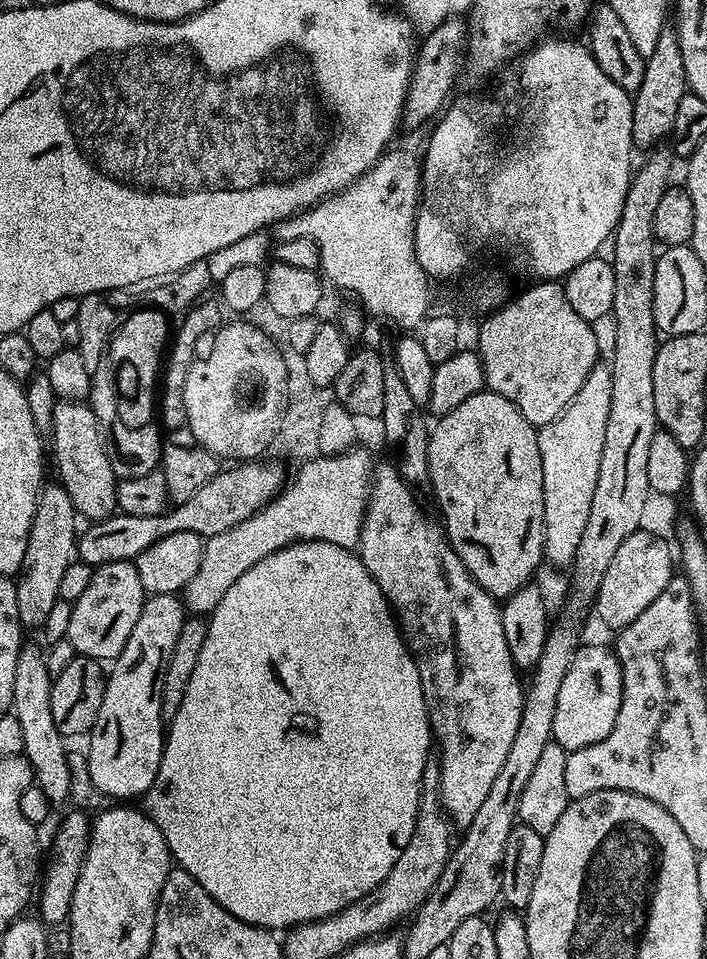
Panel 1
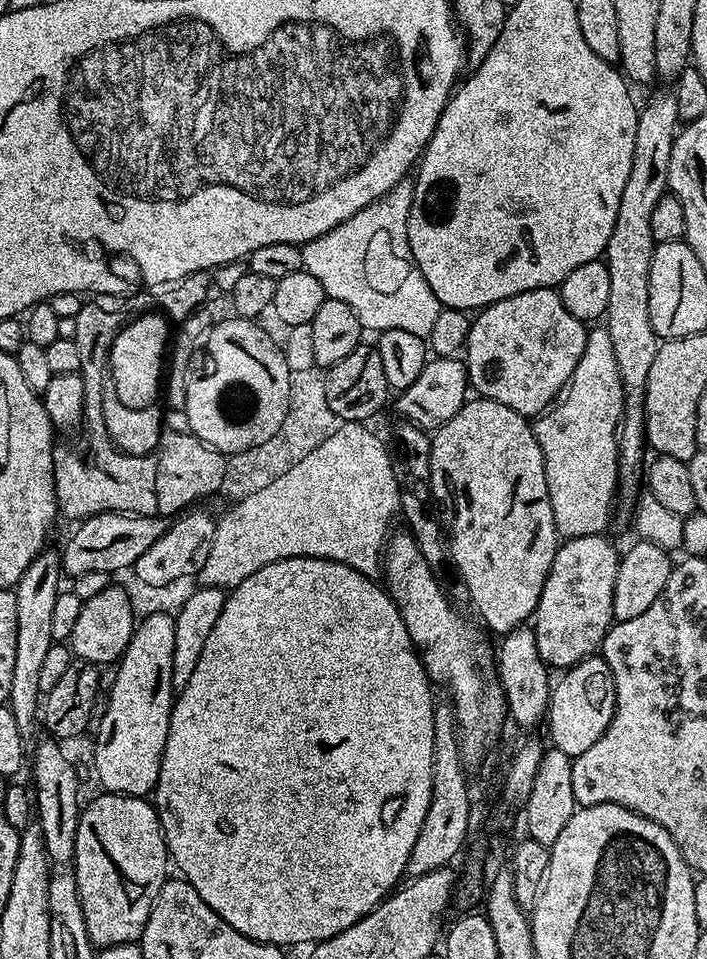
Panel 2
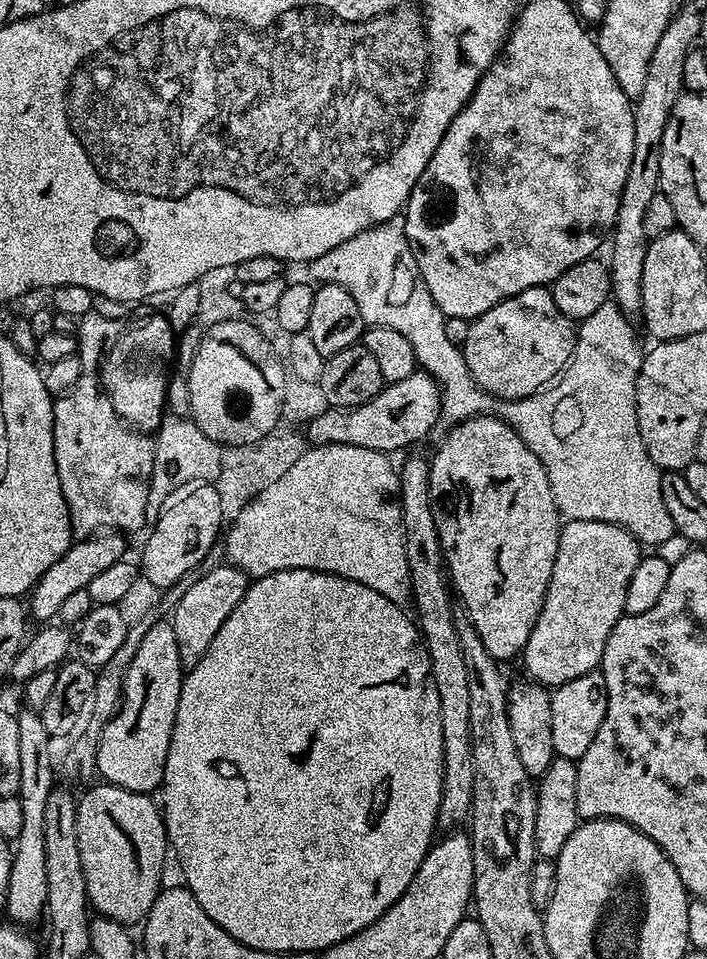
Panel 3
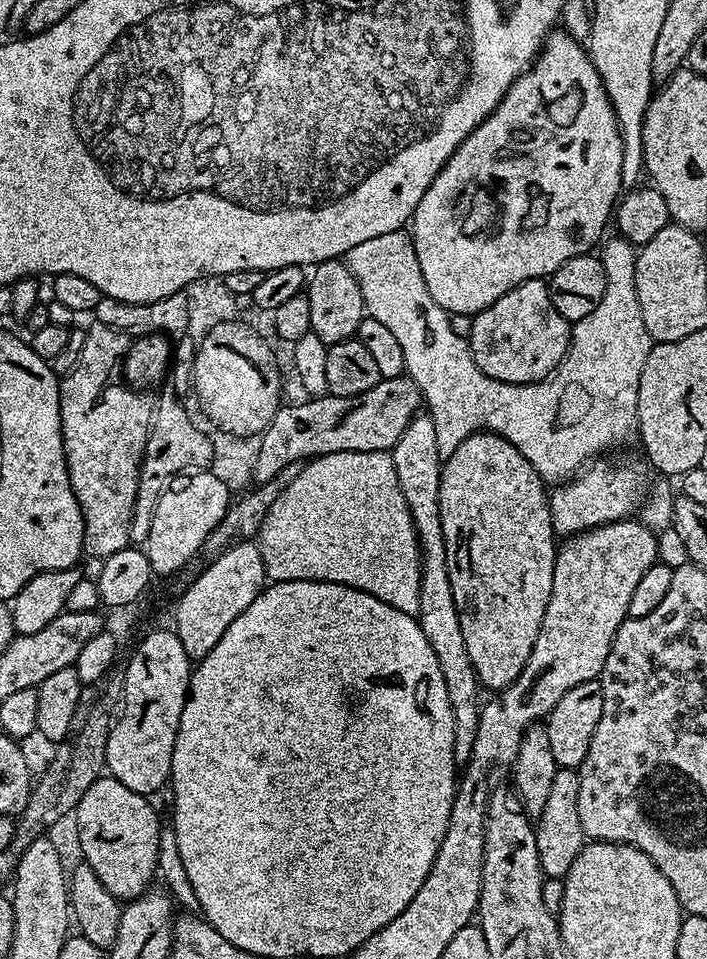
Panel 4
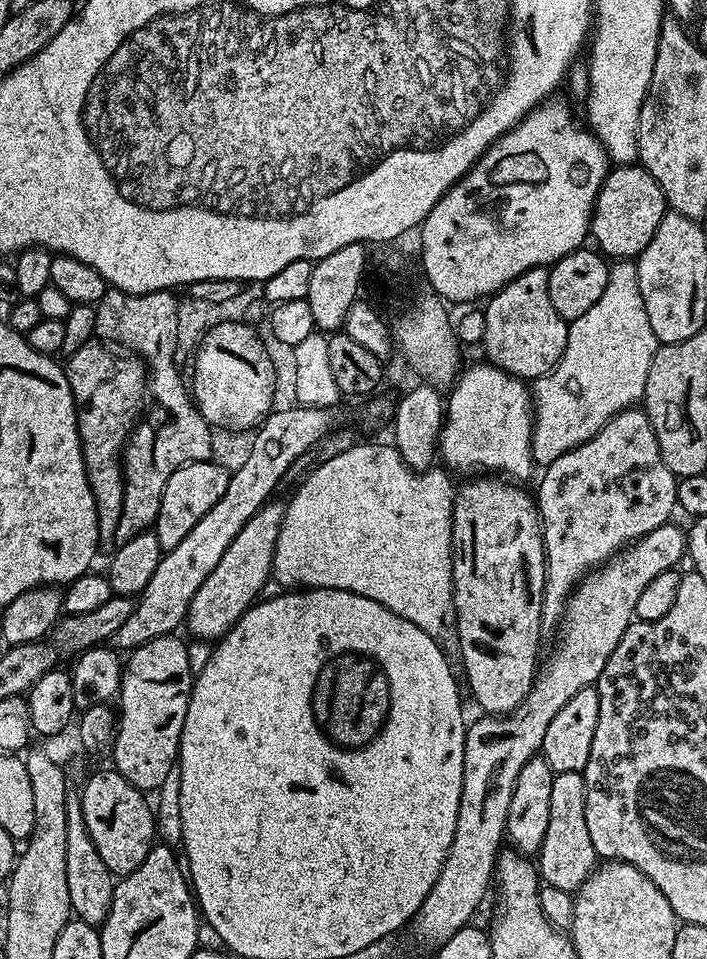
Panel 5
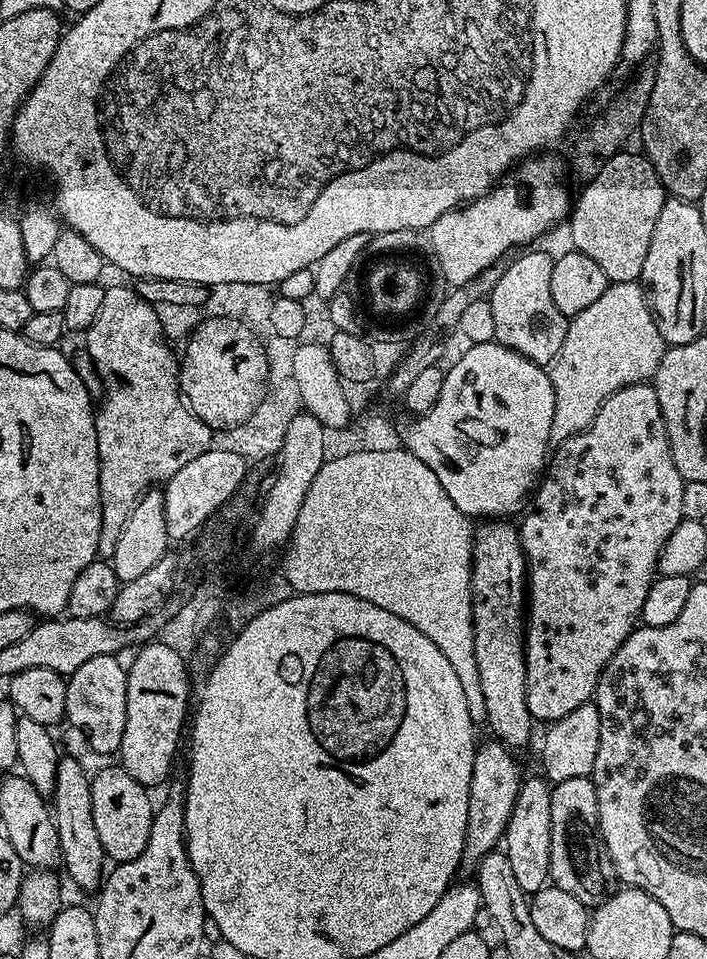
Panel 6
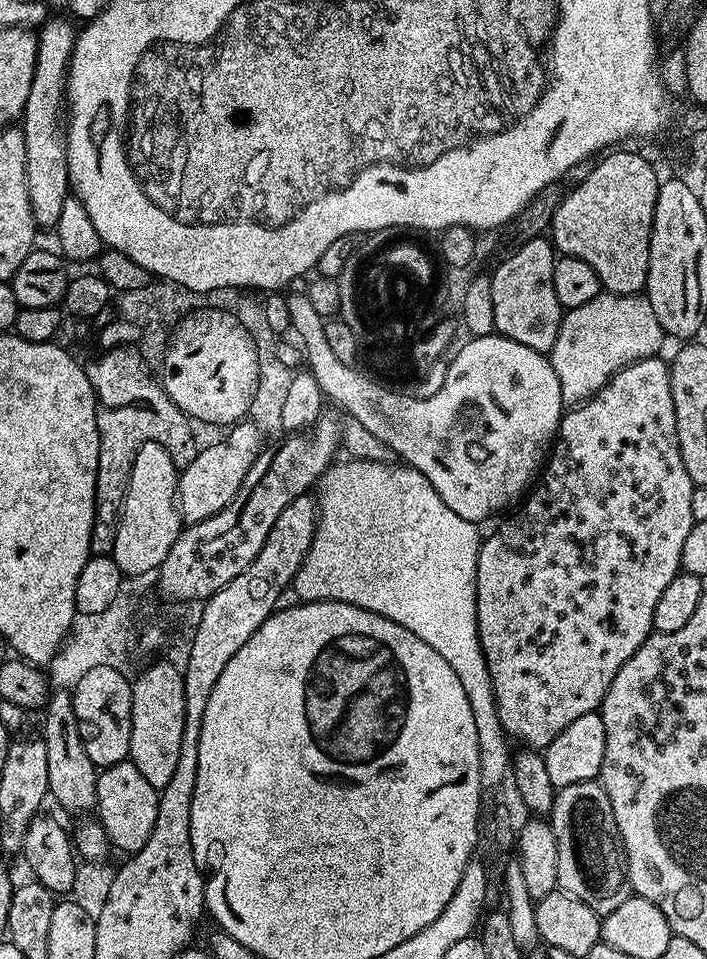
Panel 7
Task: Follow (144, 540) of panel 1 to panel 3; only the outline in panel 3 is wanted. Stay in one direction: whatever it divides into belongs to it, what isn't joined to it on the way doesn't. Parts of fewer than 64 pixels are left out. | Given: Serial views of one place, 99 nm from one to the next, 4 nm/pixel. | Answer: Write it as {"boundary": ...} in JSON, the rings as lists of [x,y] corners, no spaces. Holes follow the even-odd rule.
{"boundary":[[[108,530],[103,534],[80,538],[72,543],[66,554],[62,554],[62,558],[58,558],[58,562],[54,562],[54,566],[50,566],[50,570],[46,570],[46,574],[42,574],[42,578],[32,588],[31,619],[33,616],[36,620],[44,620],[40,622],[48,622],[51,621],[48,620],[51,616],[52,619],[59,617],[62,601],[67,596],[74,594],[74,590],[87,588],[97,574],[102,574],[102,570],[106,570],[106,566],[114,566],[119,560],[125,559],[124,540],[123,535]]]}

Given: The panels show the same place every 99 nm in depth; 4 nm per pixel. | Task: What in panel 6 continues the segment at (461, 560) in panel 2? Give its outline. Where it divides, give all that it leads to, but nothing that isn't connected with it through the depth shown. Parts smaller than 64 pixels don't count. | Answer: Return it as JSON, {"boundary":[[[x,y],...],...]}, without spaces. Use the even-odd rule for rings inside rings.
{"boundary":[[[496,518],[491,522],[484,522],[481,528],[477,527],[474,532],[474,543],[472,545],[472,629],[474,630],[474,658],[478,662],[478,678],[482,681],[482,695],[486,698],[486,724],[492,727],[492,732],[497,741],[509,750],[524,748],[528,739],[532,736],[534,721],[530,710],[526,706],[526,662],[524,661],[524,634],[526,631],[526,565],[524,562],[524,551],[520,545],[520,533],[515,523],[505,522]]]}

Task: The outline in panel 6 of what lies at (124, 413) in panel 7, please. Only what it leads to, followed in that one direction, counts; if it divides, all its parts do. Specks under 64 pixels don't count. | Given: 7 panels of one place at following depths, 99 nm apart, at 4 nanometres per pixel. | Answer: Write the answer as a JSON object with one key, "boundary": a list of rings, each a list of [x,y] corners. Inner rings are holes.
{"boundary":[[[116,284],[105,287],[102,294],[102,310],[98,310],[98,318],[94,318],[94,326],[90,326],[86,333],[88,345],[86,351],[92,360],[93,369],[102,381],[104,380],[104,401],[99,401],[98,411],[96,412],[96,437],[98,438],[98,462],[100,469],[98,470],[98,482],[100,483],[100,505],[102,506],[102,531],[98,534],[98,550],[97,557],[111,558],[114,554],[114,546],[118,546],[118,538],[122,534],[122,526],[126,526],[126,518],[130,518],[130,514],[134,510],[134,506],[138,506],[140,497],[149,491],[153,486],[159,485],[161,482],[167,482],[174,474],[178,474],[178,470],[182,470],[182,466],[186,466],[186,462],[191,462],[193,458],[198,458],[198,454],[207,452],[213,447],[212,436],[213,429],[206,426],[206,422],[202,422],[188,407],[180,390],[180,365],[178,356],[171,352],[169,347],[170,341],[165,336],[161,317],[157,305],[146,302],[146,298],[142,298],[135,290],[135,287],[124,284]]]}

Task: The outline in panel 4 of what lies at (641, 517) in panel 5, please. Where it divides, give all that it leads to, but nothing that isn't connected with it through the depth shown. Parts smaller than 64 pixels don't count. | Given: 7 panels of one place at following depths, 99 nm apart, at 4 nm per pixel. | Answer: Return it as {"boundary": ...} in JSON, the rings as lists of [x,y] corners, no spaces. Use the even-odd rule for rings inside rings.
{"boundary":[[[597,458],[591,461],[583,471],[573,476],[571,480],[551,489],[548,505],[552,515],[552,529],[556,532],[557,537],[576,536],[579,532],[585,532],[603,524],[613,524],[619,520],[626,520],[639,513],[650,492],[649,465],[643,459],[640,459],[641,461],[608,459],[612,458]]]}

